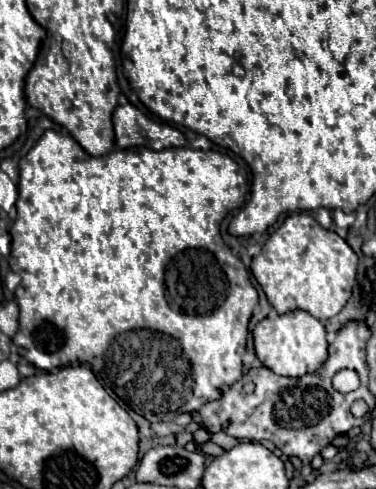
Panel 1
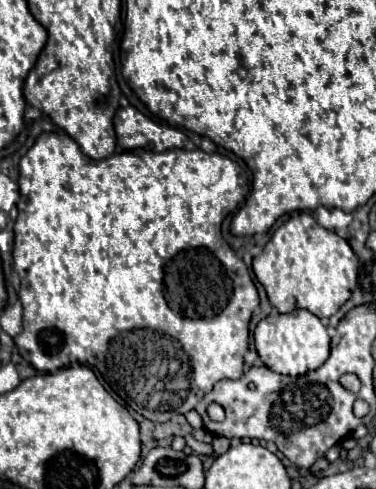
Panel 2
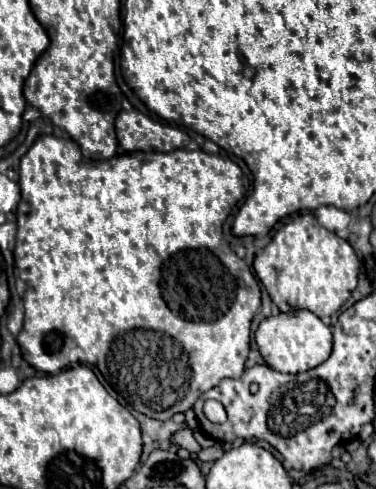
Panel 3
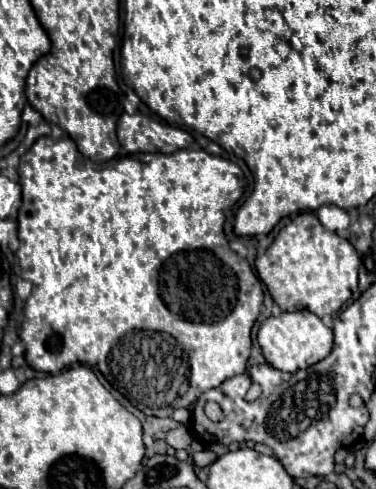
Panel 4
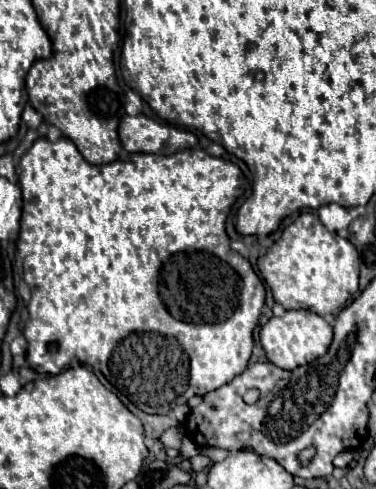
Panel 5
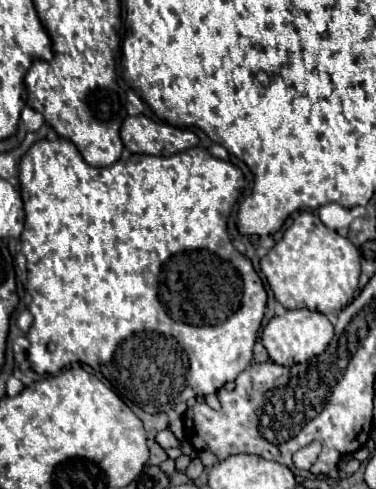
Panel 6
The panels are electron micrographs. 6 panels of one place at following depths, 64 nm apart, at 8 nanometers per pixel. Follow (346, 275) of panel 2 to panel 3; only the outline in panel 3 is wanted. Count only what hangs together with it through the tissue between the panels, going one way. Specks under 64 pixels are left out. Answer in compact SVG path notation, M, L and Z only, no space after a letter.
M312 212L296 214L276 230L270 244L254 258L254 272L280 312L306 308L318 318L332 316L358 284L358 256L352 246L318 224Z

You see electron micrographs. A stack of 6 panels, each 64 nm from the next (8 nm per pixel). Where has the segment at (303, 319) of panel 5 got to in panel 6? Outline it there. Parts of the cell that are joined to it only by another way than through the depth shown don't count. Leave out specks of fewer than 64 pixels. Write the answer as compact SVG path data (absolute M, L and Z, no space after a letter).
M302 308L302 310L288 310L284 316L274 316L262 330L262 344L268 350L272 362L280 366L294 366L314 356L320 356L328 348L332 336L334 336L334 326L324 314Z

